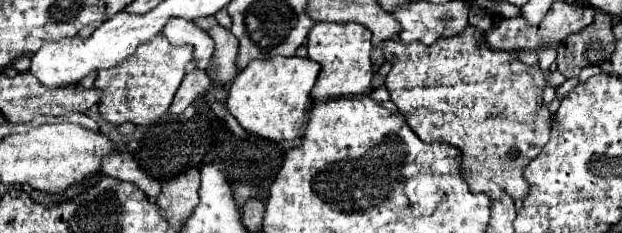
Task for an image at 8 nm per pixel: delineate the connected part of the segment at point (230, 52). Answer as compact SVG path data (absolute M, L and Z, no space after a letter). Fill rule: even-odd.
M204 17L194 21L198 27L202 27L216 43L214 51L214 69L210 71L212 77L222 79L226 85L230 85L234 73L236 73L236 55L238 55L238 39L224 29L214 17Z

